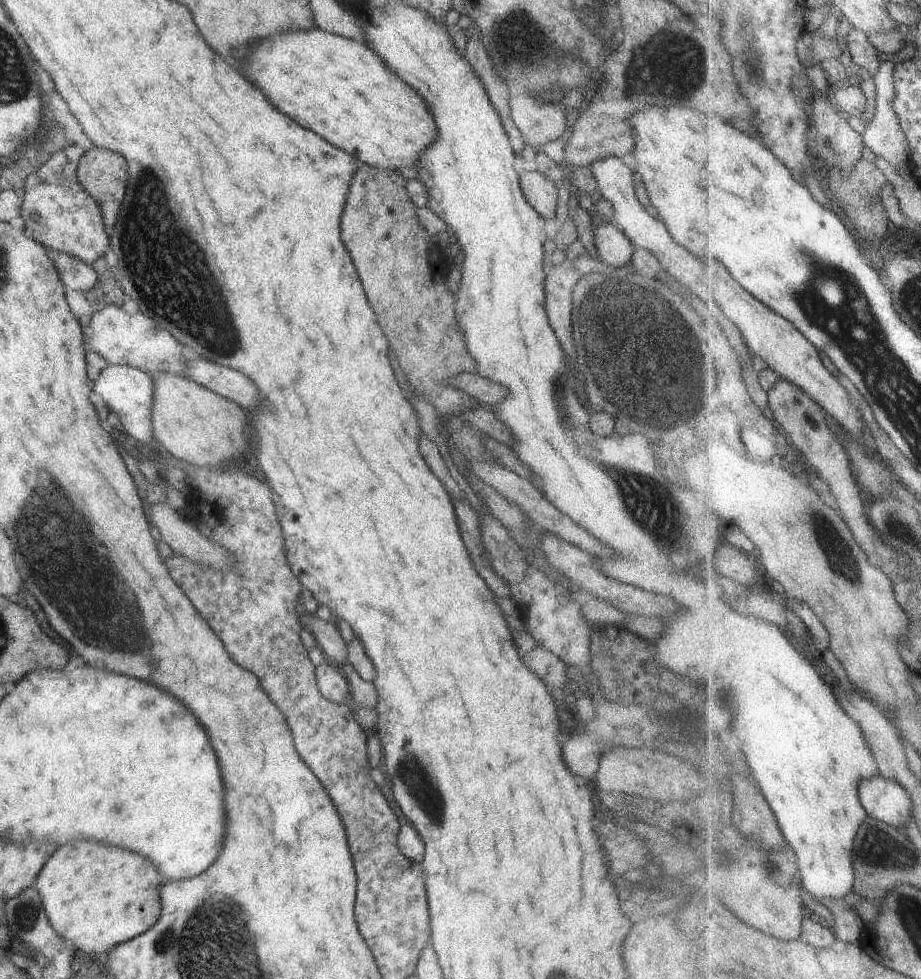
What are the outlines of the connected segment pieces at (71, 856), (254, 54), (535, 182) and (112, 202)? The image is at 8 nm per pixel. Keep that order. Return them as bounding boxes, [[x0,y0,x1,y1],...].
[[34,842,164,957],[244,28,436,172],[519,165,558,221],[77,148,128,228]]

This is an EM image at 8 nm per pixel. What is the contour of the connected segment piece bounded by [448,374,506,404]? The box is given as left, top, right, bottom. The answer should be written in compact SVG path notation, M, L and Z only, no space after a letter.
M460 374L456 378L450 378L448 384L466 392L466 394L470 394L474 400L484 402L484 404L498 404L506 396L506 388L500 386L500 392L498 392L496 384L492 384L490 380L484 380L476 374Z

